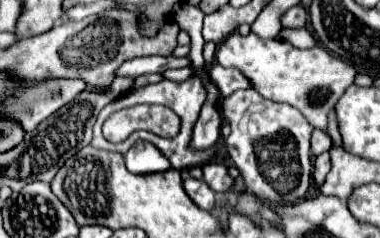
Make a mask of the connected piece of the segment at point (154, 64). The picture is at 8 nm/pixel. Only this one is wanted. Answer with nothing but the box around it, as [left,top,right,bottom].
[117,57,191,77]

